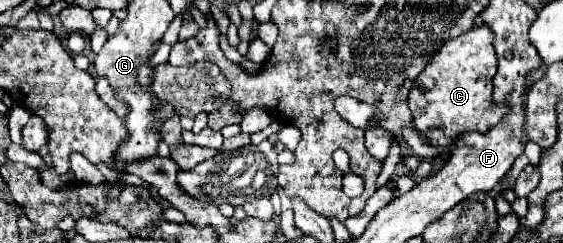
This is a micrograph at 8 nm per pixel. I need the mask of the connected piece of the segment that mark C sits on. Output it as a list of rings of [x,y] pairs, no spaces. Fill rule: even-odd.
[[[474,26],[466,34],[446,40],[410,88],[408,106],[414,116],[414,128],[422,132],[428,144],[440,154],[444,154],[462,132],[488,132],[488,128],[508,112],[506,104],[492,102],[492,78],[496,74],[493,40],[494,33],[488,26]]]

